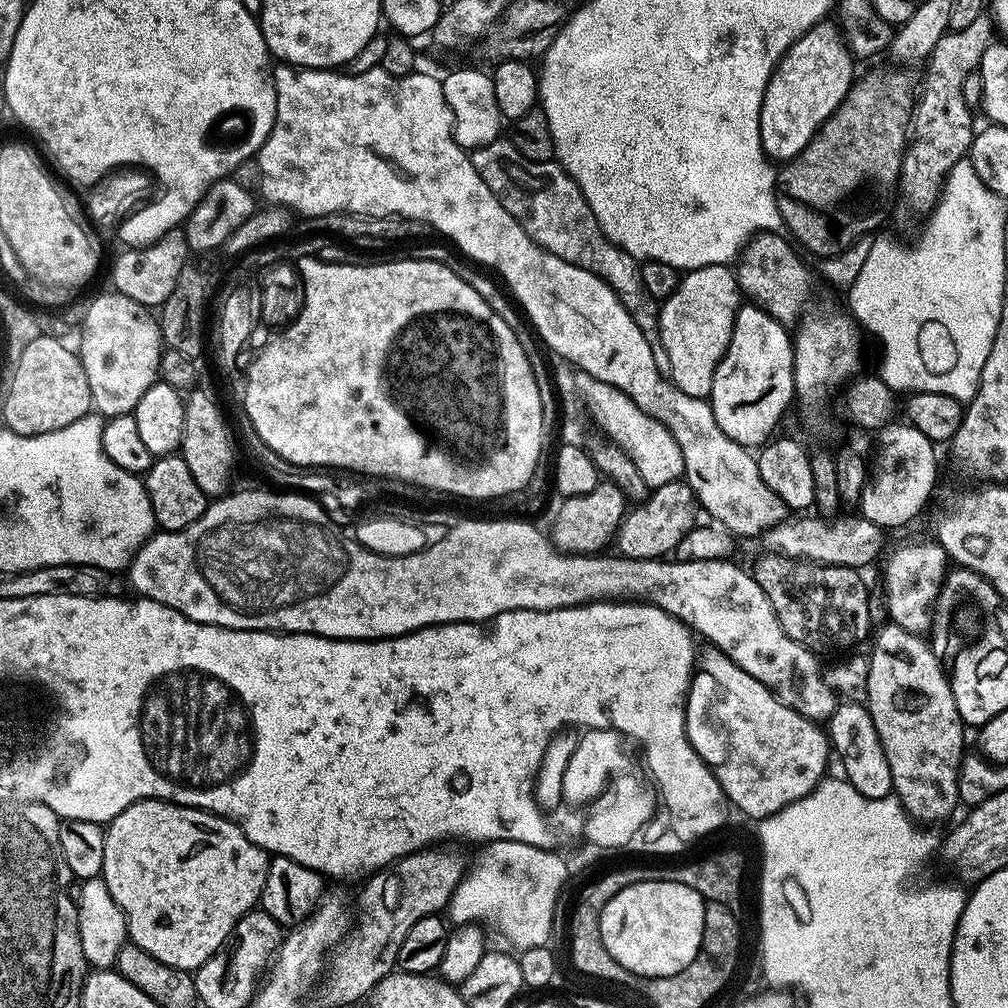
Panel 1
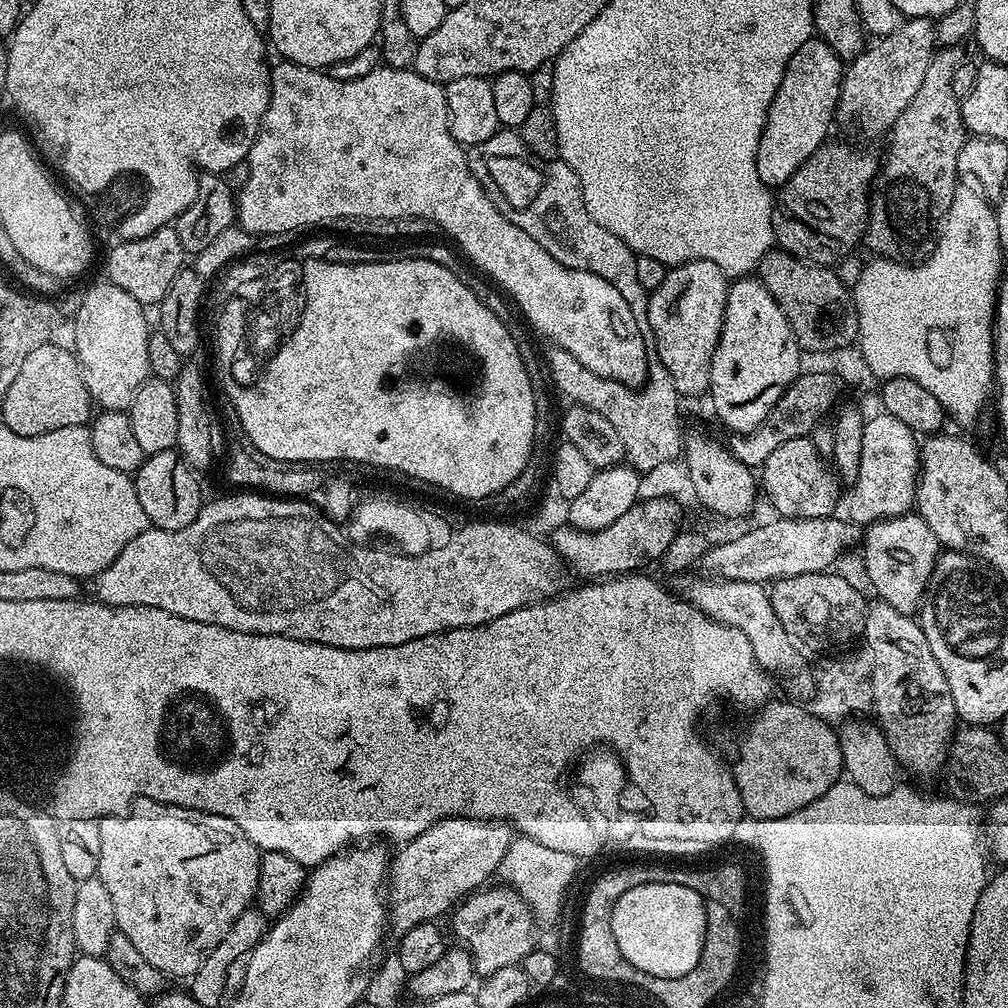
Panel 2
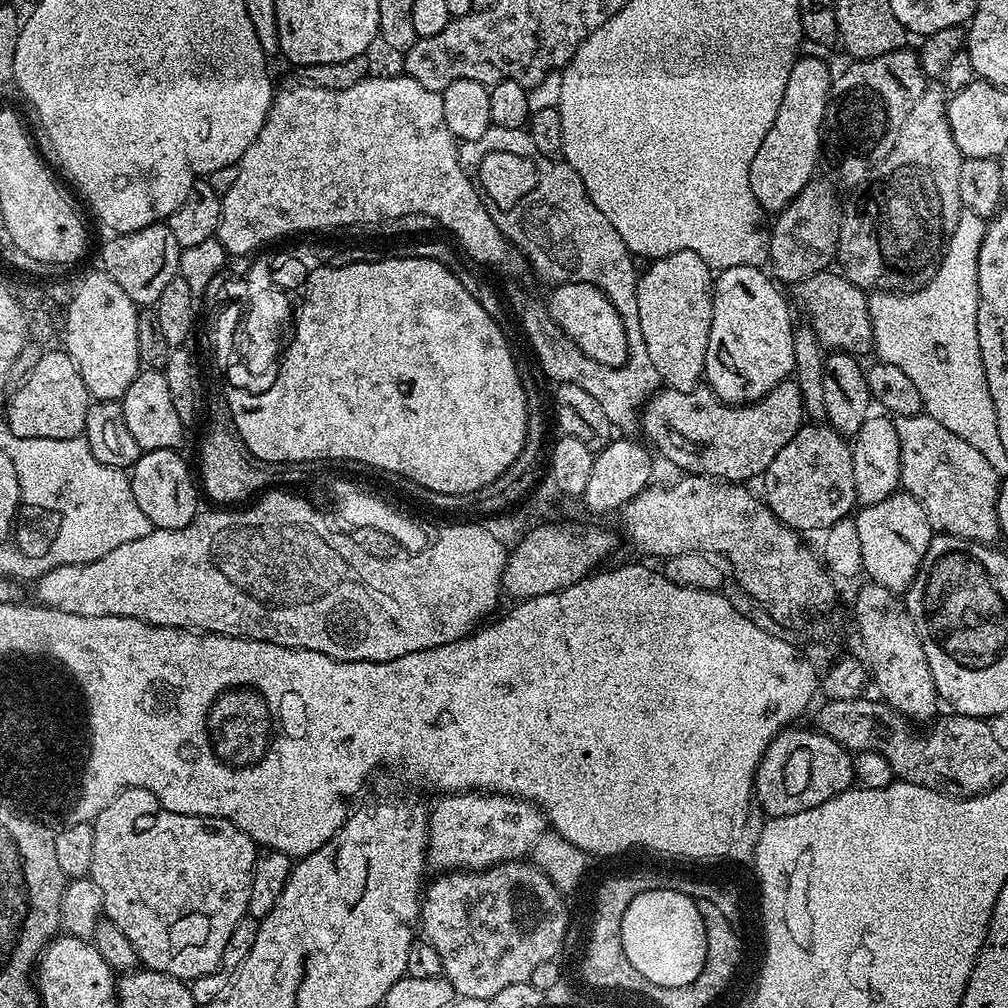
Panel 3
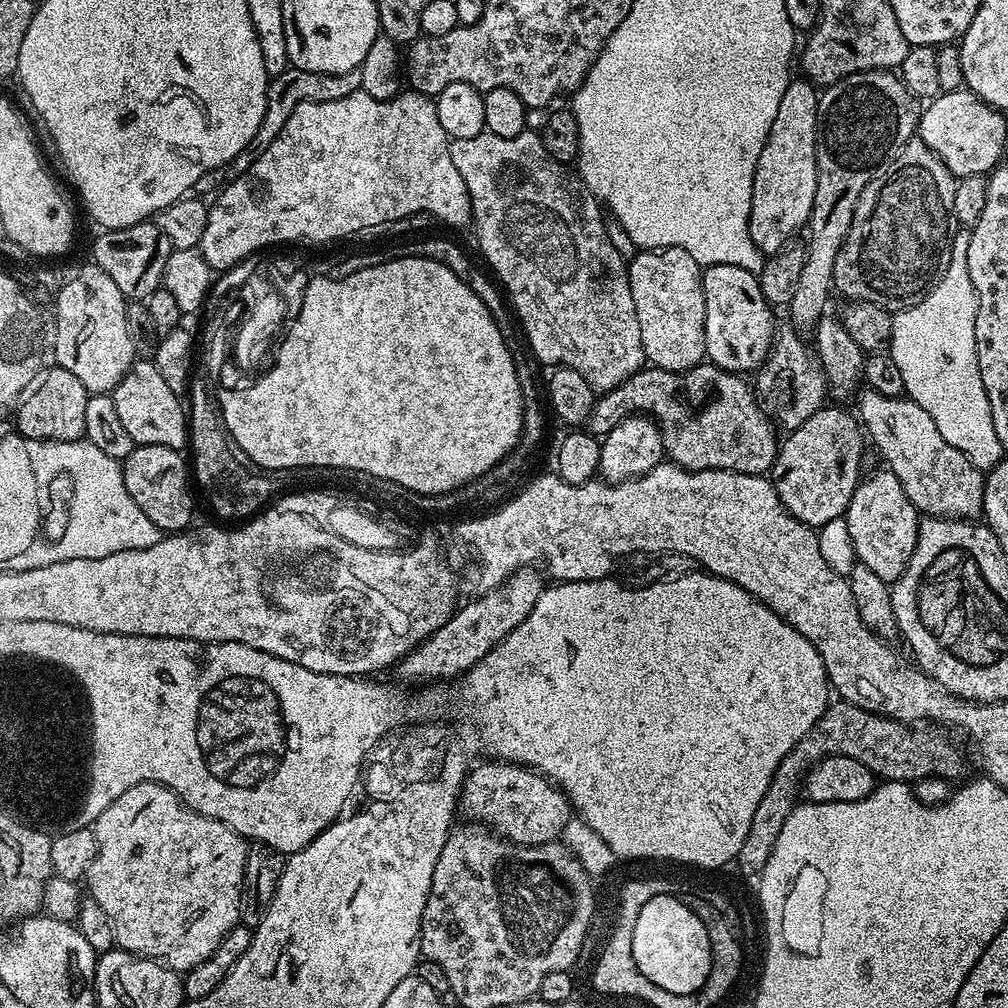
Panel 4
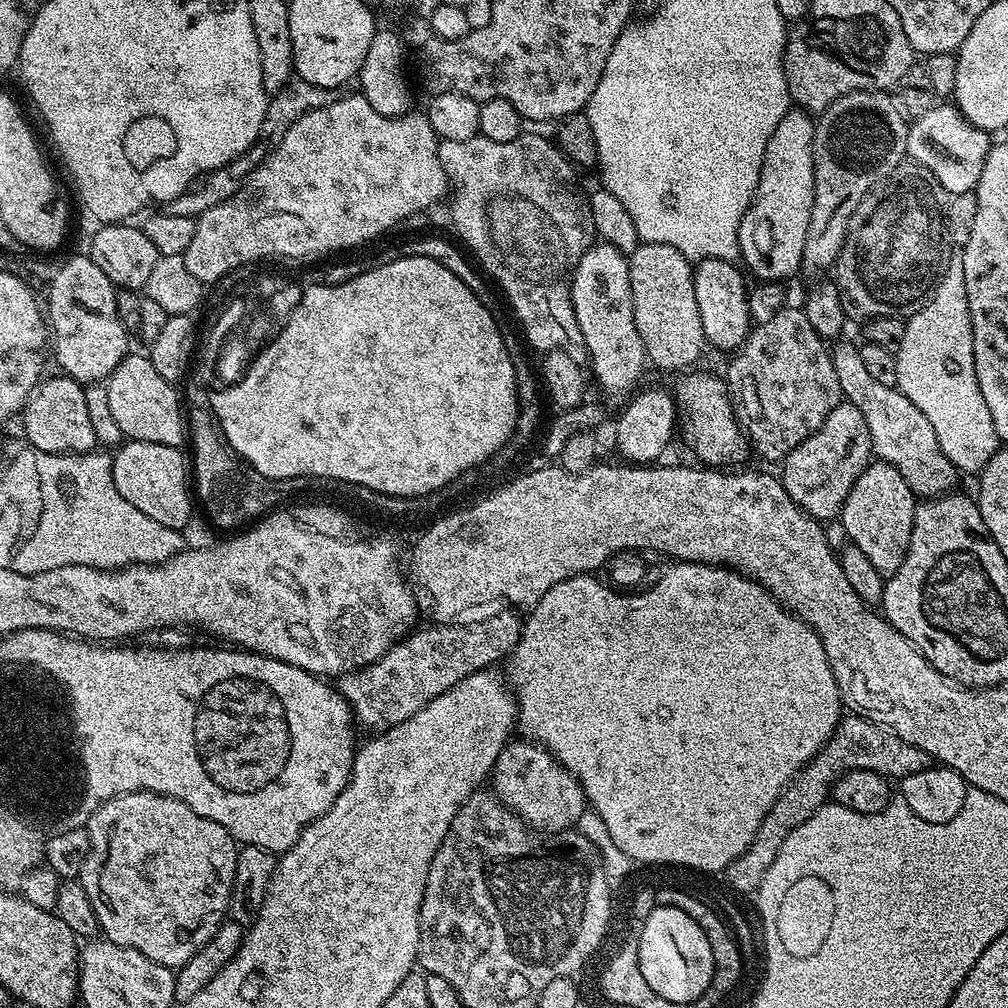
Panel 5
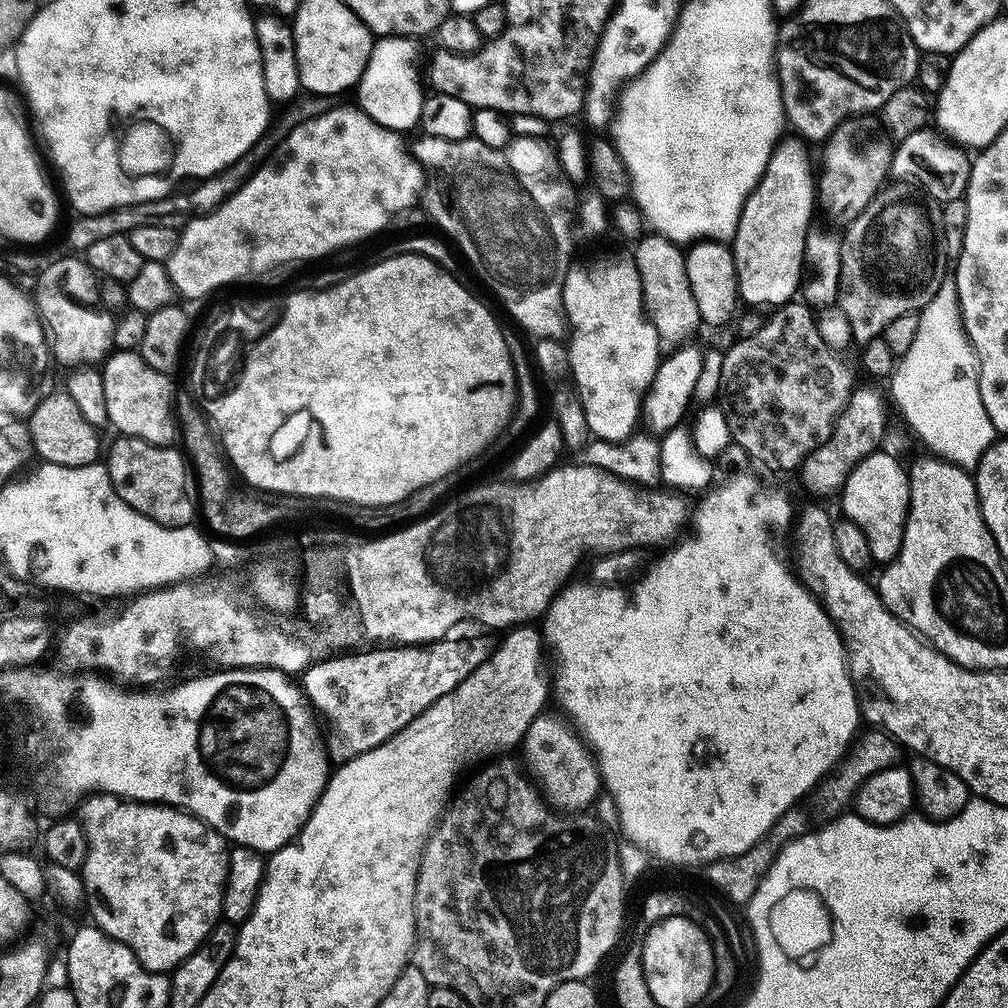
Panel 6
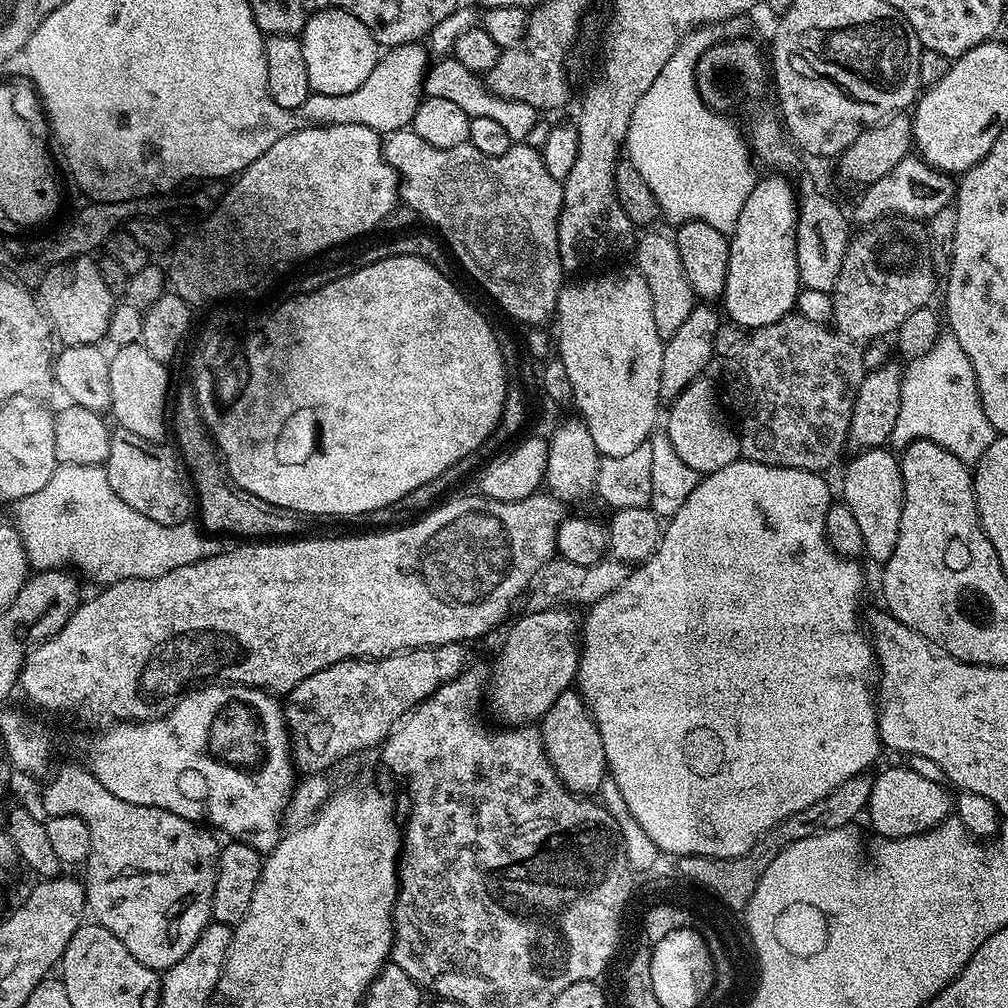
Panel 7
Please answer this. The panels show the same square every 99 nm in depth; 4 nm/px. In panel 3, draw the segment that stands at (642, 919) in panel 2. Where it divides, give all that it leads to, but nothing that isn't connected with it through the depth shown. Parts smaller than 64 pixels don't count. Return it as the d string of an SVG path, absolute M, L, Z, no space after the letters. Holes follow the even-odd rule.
M655 888L638 894L634 902L630 902L630 906L626 907L625 916L622 918L621 936L625 957L630 960L630 965L634 966L634 969L638 970L643 977L660 987L681 988L686 986L694 982L694 978L698 978L704 965L702 914L698 910L696 901L681 889Z

